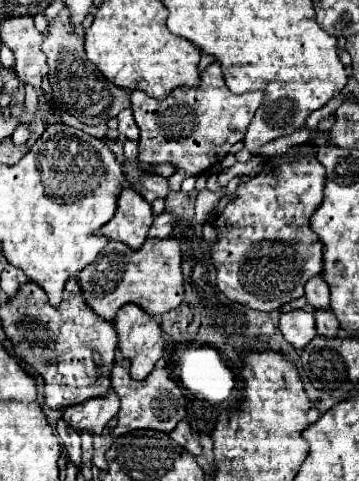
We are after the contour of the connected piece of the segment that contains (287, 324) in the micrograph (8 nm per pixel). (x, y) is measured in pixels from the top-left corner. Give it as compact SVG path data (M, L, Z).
M305 309L281 313L279 329L295 349L303 349L317 335L315 317L311 311L305 311Z

